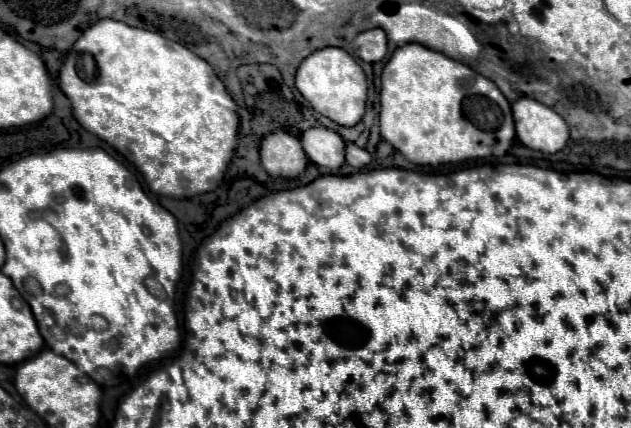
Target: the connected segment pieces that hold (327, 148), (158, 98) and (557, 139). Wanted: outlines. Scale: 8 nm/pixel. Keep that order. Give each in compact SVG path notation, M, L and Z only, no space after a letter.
M312 127L300 135L300 142L310 161L320 167L340 169L344 163L344 139L326 127Z
M100 19L68 51L60 67L60 89L70 99L76 121L134 165L144 175L152 193L194 197L214 191L222 181L237 145L240 121L236 103L226 93L214 69L180 43L122 21Z
M522 97L512 103L512 113L516 135L526 147L544 153L556 153L566 145L568 125L554 109L530 97Z

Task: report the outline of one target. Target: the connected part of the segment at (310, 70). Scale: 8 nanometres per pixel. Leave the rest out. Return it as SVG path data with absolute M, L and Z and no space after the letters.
M324 47L306 57L296 71L296 87L304 99L320 113L338 125L356 125L366 107L366 75L362 67L340 47Z

